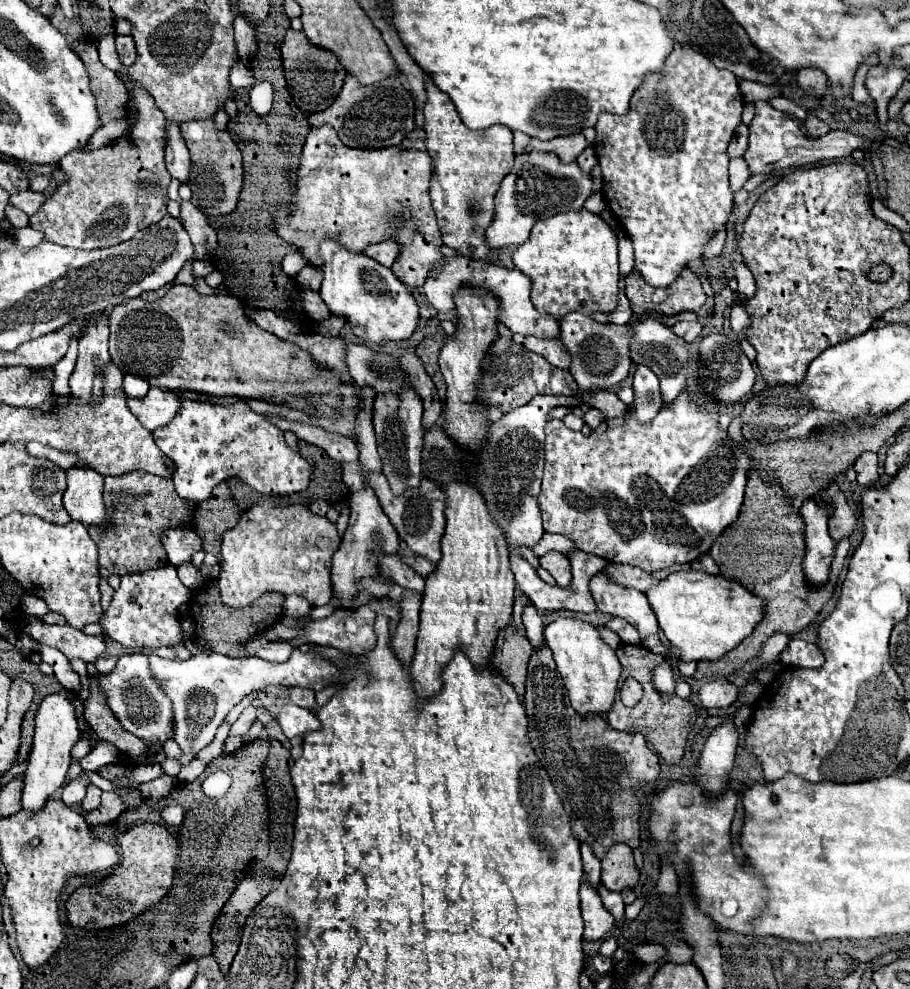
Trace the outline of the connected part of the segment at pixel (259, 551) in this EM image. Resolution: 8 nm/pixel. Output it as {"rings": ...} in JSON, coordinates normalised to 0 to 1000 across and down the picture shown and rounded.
{"rings":[[[293,508],[276,512],[269,520],[265,520],[263,528],[245,540],[243,552],[243,578],[238,584],[238,593],[243,605],[254,615],[274,613],[291,599],[307,599],[311,603],[329,601],[340,607],[342,613],[357,613],[364,607],[364,562],[373,554],[370,532],[359,524],[344,520],[337,512],[298,512]]]}

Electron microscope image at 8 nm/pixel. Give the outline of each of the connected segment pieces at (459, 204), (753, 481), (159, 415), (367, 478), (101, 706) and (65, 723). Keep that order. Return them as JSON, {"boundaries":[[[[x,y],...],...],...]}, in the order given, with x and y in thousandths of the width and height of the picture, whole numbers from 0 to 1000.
{"boundaries":[[[[469,77],[469,95],[471,99],[465,109],[469,135],[467,150],[476,162],[471,198],[480,216],[487,247],[511,261],[540,265],[542,253],[535,251],[533,233],[544,220],[544,198],[566,160],[564,133],[548,125],[535,131],[511,129],[496,99],[476,85],[474,77]]],[[[825,479],[819,493],[819,508],[812,518],[812,524],[784,548],[781,562],[792,574],[797,584],[805,584],[814,588],[821,597],[832,601],[841,607],[841,627],[821,643],[808,657],[799,659],[790,667],[781,669],[766,669],[766,677],[762,681],[764,688],[801,684],[816,675],[819,669],[827,667],[834,661],[834,655],[847,645],[847,641],[865,641],[871,643],[885,637],[909,611],[915,601],[918,586],[926,574],[926,566],[933,560],[933,546],[926,544],[920,548],[915,572],[913,572],[913,586],[904,595],[891,597],[882,582],[882,562],[885,562],[885,546],[882,546],[882,526],[876,516],[860,504],[860,497],[852,489],[841,489],[832,479]]],[[[164,392],[162,400],[157,404],[144,404],[140,402],[140,411],[142,415],[151,421],[151,425],[162,433],[162,435],[170,435],[179,429],[186,429],[190,425],[190,421],[197,415],[197,400],[186,396],[186,394],[177,394],[177,392]]],[[[395,467],[390,469],[377,469],[377,487],[384,491],[386,497],[392,497],[395,493],[410,493],[421,518],[425,520],[425,524],[430,526],[430,530],[434,532],[436,540],[441,546],[447,548],[447,552],[460,560],[467,562],[474,568],[482,568],[485,566],[485,544],[487,544],[487,536],[489,536],[489,499],[482,493],[482,489],[478,489],[476,485],[467,485],[463,487],[460,493],[452,493],[447,497],[443,497],[441,504],[432,502],[425,483],[419,477],[399,477],[399,473],[395,473]]],[[[98,684],[98,692],[100,692],[100,706],[96,708],[93,714],[93,728],[96,732],[102,736],[102,740],[111,746],[118,748],[122,752],[126,752],[133,760],[142,762],[144,766],[151,768],[151,772],[155,772],[162,764],[162,754],[157,748],[153,748],[151,744],[142,742],[133,730],[124,724],[122,718],[118,718],[118,712],[109,706],[109,692],[104,692],[104,688]]],[[[54,702],[47,706],[43,720],[38,724],[38,746],[36,758],[32,764],[32,775],[27,779],[27,797],[25,797],[25,817],[43,819],[49,815],[54,805],[58,805],[69,793],[78,772],[78,756],[87,748],[87,732],[82,724],[82,714],[71,702]]]]}

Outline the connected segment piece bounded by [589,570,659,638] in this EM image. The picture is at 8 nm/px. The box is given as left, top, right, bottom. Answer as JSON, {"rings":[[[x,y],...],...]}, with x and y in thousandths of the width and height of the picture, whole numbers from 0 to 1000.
{"rings":[[[665,576],[656,578],[649,584],[647,597],[660,619],[689,627],[691,631],[702,635],[704,645],[724,639],[720,621],[715,619],[715,611],[708,600],[674,589]]]}

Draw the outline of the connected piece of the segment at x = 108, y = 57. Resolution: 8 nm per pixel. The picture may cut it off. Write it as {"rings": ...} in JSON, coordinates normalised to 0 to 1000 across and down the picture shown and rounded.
{"rings":[[[118,34],[111,42],[109,42],[109,59],[111,59],[111,63],[118,67],[118,69],[122,69],[122,71],[126,71],[131,77],[135,77],[135,75],[140,75],[140,69],[131,63],[131,57],[129,57],[129,53],[126,53],[126,40],[124,40],[126,36],[124,34]]]}

